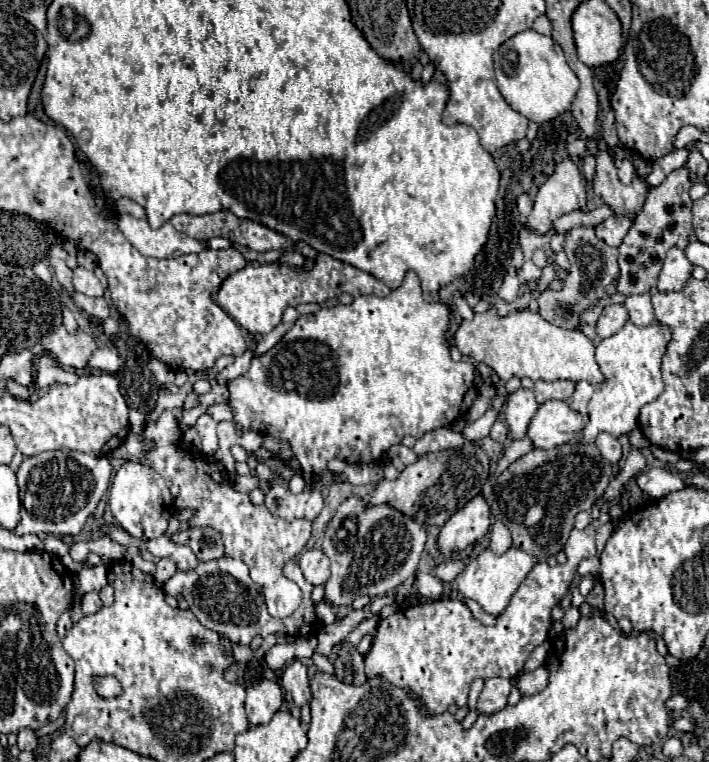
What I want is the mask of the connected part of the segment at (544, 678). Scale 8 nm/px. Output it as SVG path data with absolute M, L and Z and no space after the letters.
M544 666L532 670L532 672L522 672L516 680L516 688L520 694L536 694L548 684L548 670Z

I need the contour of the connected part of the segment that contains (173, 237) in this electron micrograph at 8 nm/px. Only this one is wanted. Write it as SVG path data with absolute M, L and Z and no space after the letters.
M120 214L118 228L132 242L132 246L138 248L144 256L154 256L160 260L180 258L184 254L198 254L208 248L206 242L184 236L170 222L154 230L150 228L146 218L138 220L138 218L132 218L130 214Z

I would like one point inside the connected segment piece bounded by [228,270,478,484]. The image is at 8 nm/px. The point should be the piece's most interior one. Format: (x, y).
(348, 382)

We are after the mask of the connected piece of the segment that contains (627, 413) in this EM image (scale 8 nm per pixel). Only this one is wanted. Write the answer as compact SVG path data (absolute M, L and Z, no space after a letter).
M628 320L614 336L604 338L596 346L596 362L602 368L604 382L602 384L578 382L570 402L574 410L586 412L590 416L582 436L584 442L594 442L598 432L608 432L618 438L638 428L640 408L648 402L654 402L664 392L660 366L670 340L672 340L670 328L660 322L652 322L640 328Z

